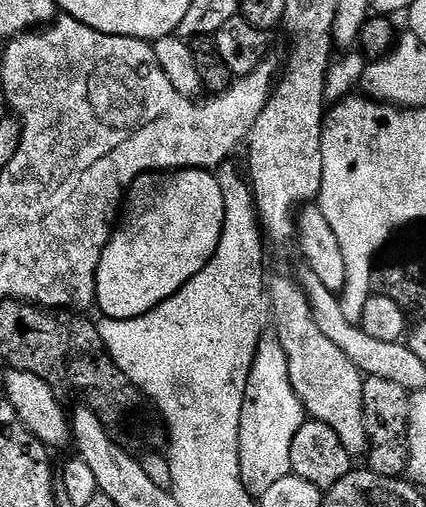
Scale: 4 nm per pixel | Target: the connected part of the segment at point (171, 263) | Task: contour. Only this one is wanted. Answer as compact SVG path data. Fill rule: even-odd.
M184 168L158 171L158 183L154 183L154 179L148 179L148 172L143 173L127 194L126 212L119 224L113 228L112 238L102 251L102 259L96 272L94 297L95 300L100 300L101 307L108 312L105 314L135 315L148 312L168 297L173 297L189 279L198 275L198 271L202 271L215 255L216 239L223 217L219 186L216 186L216 181L212 181L212 177L208 177L211 168Z

